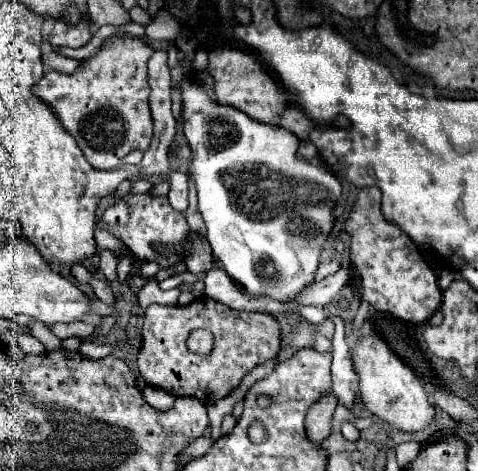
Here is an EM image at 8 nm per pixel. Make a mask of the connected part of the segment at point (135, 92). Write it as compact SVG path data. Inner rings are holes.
M111 36L101 52L87 58L73 74L51 70L35 84L33 92L47 102L65 130L77 140L87 162L97 170L115 168L129 152L149 148L153 140L153 118L149 108L147 62L153 50L141 38Z

